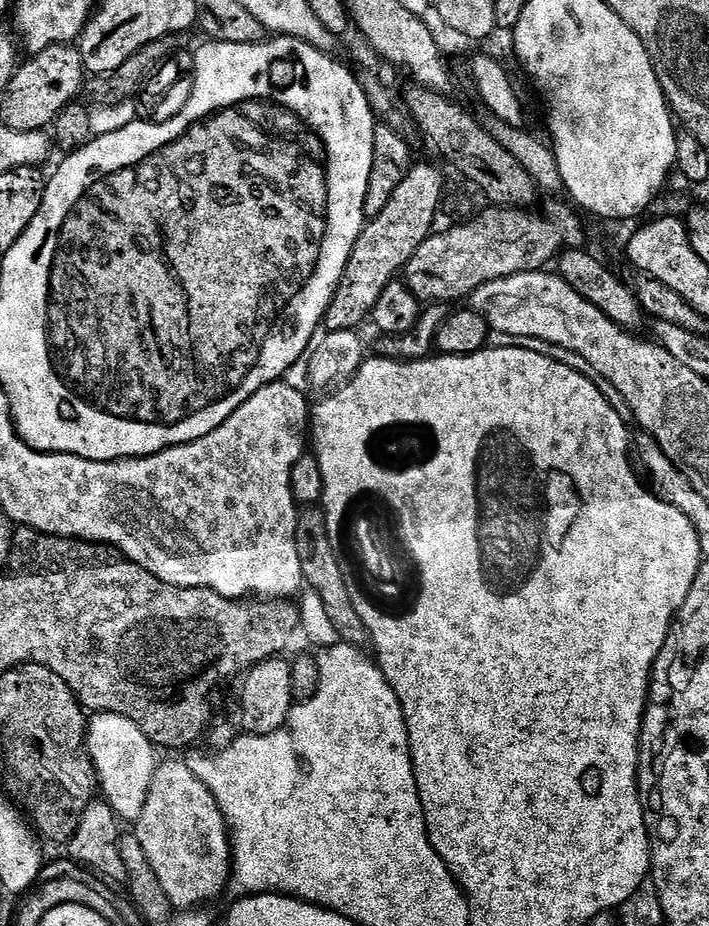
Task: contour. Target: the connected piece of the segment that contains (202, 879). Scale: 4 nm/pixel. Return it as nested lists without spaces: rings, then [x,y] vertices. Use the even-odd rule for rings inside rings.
[[[172,760],[169,764],[161,763],[157,767],[154,778],[150,782],[150,790],[144,793],[142,797],[144,805],[140,808],[140,825],[134,828],[134,833],[137,836],[138,842],[142,844],[142,849],[145,851],[145,856],[149,860],[150,866],[157,875],[157,880],[161,884],[162,890],[165,892],[169,905],[176,910],[192,910],[197,906],[204,906],[207,900],[212,900],[220,891],[227,889],[230,884],[230,869],[232,866],[232,845],[228,835],[228,825],[224,823],[224,815],[218,806],[218,802],[210,794],[210,790],[201,780],[195,776],[188,768],[187,763]]]

